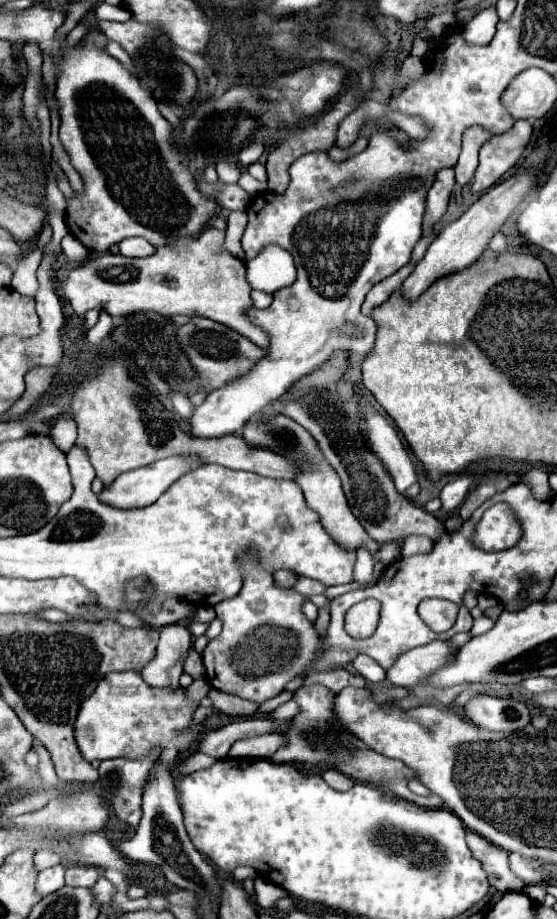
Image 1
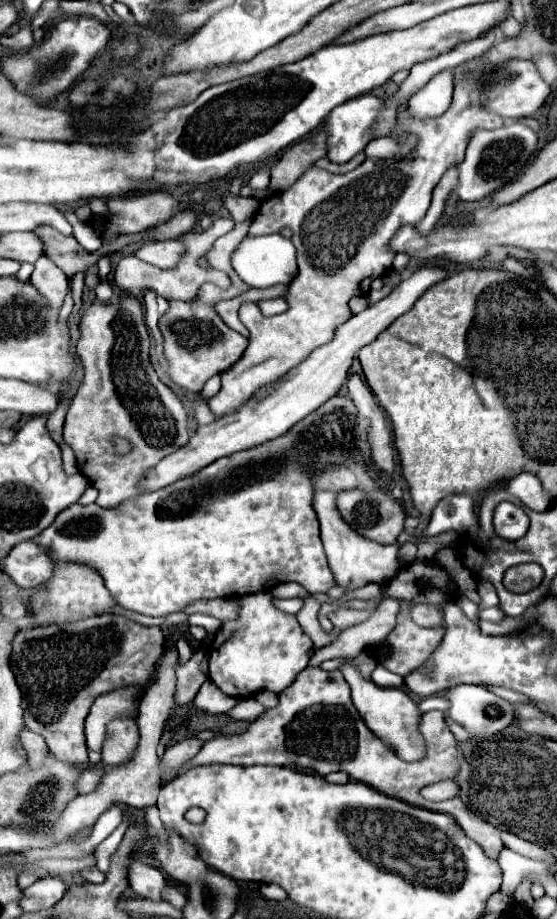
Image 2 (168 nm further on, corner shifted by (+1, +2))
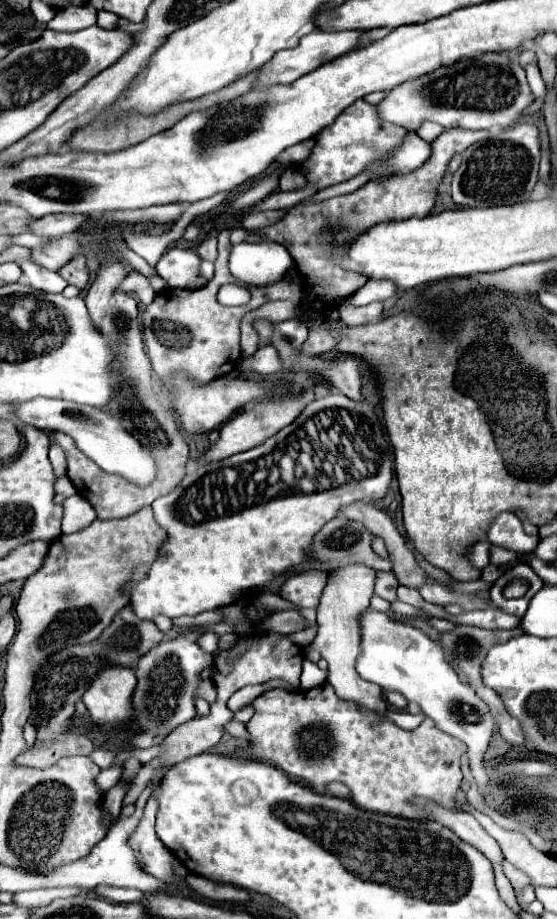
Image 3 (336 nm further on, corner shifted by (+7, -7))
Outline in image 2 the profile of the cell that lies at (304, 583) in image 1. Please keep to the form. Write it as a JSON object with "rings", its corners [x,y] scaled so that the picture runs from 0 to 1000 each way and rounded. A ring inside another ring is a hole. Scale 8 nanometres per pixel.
{"rings":[[[512,633],[512,635],[497,635],[494,640],[487,640],[487,646],[494,651],[551,651],[551,642],[533,635],[533,633]]]}

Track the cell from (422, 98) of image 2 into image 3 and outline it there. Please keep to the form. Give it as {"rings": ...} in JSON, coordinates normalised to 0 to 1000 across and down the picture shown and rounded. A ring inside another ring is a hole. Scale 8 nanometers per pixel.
{"rings":[[[759,136],[759,138],[749,143],[749,147],[752,147],[756,151],[763,151],[767,156],[777,156],[792,145],[795,145],[792,136]]]}

